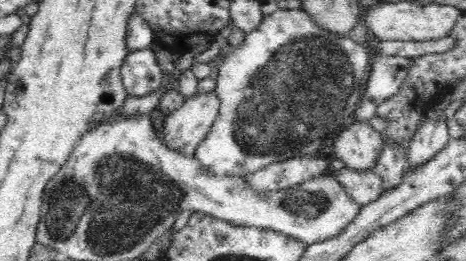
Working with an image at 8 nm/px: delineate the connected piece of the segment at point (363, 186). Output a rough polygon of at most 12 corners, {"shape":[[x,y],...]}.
{"shape":[[373,170],[332,175],[360,208],[382,195]]}

